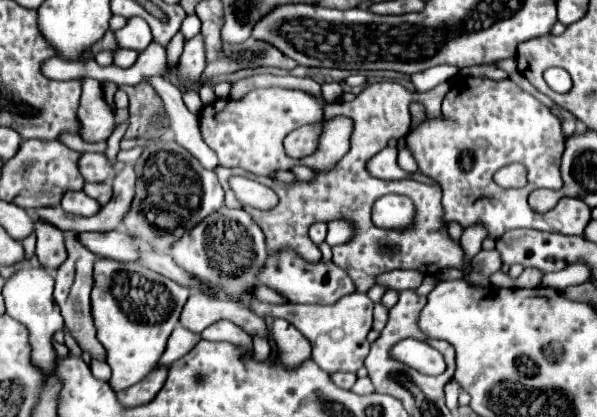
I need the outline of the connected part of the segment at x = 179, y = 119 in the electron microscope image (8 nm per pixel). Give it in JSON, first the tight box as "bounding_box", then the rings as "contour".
{"bounding_box":[148,78,220,170],"contour":[[[152,78],[148,82],[156,88],[160,98],[164,100],[164,110],[168,114],[170,128],[174,132],[176,142],[180,142],[186,150],[190,150],[208,170],[216,170],[220,166],[218,158],[204,144],[202,134],[198,130],[198,118],[184,106],[182,92],[176,86],[172,86],[168,80],[164,80],[164,78]]]}

